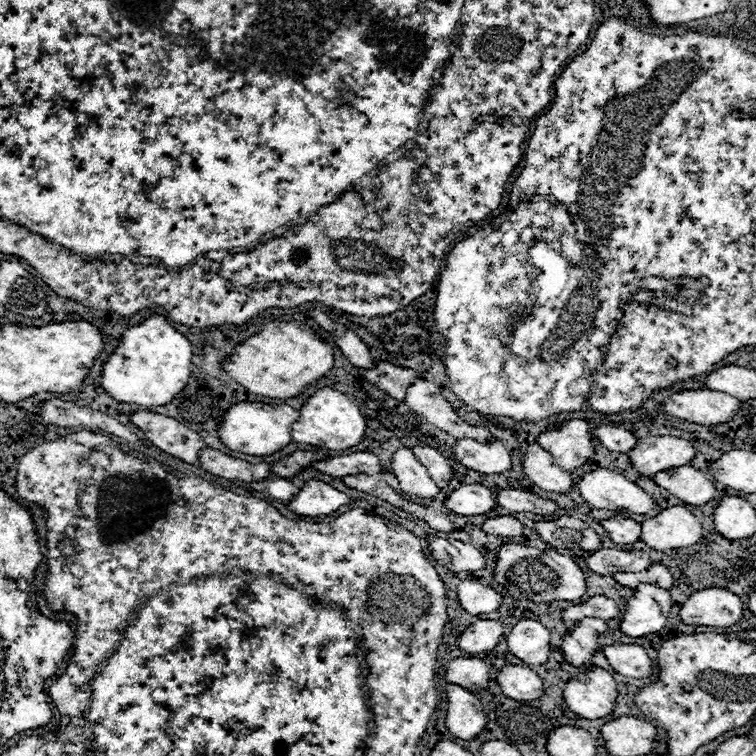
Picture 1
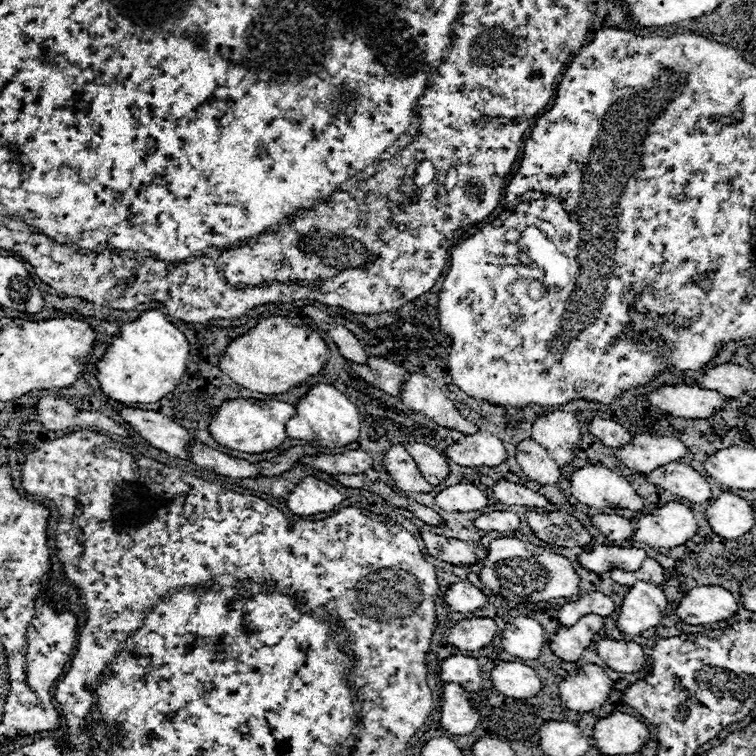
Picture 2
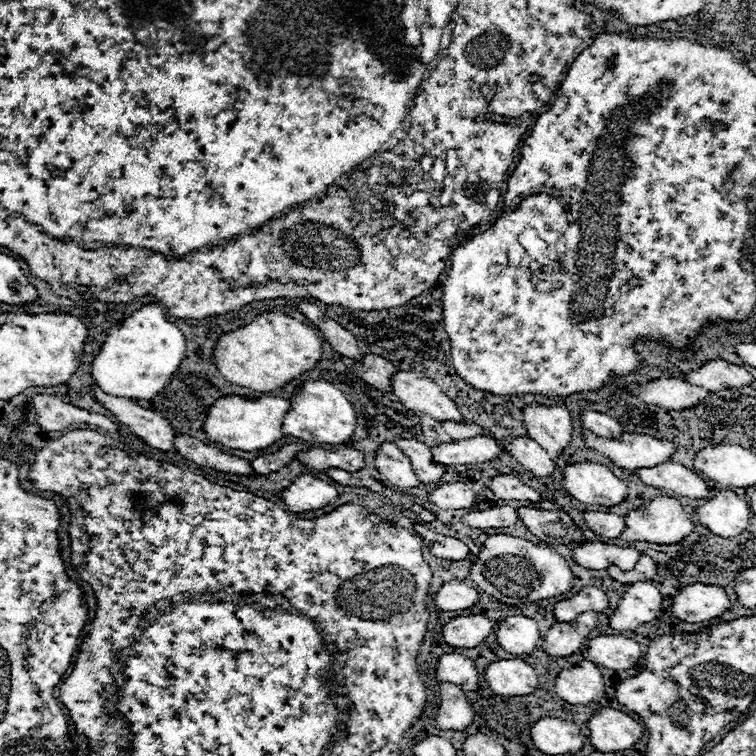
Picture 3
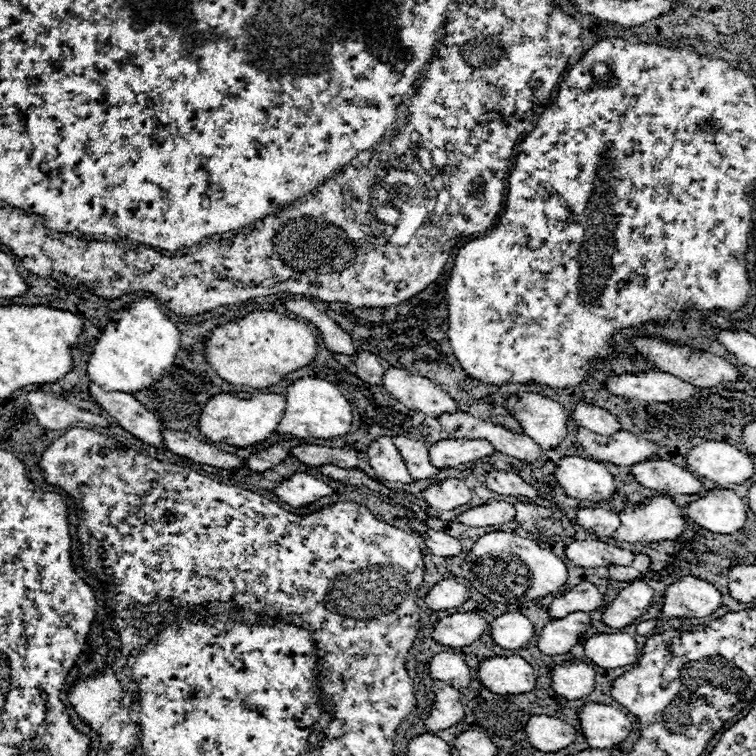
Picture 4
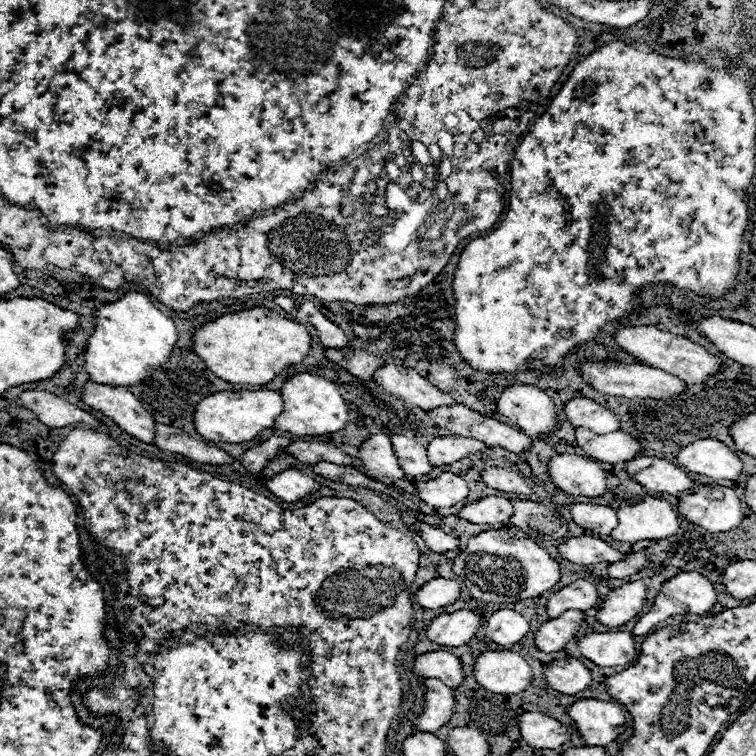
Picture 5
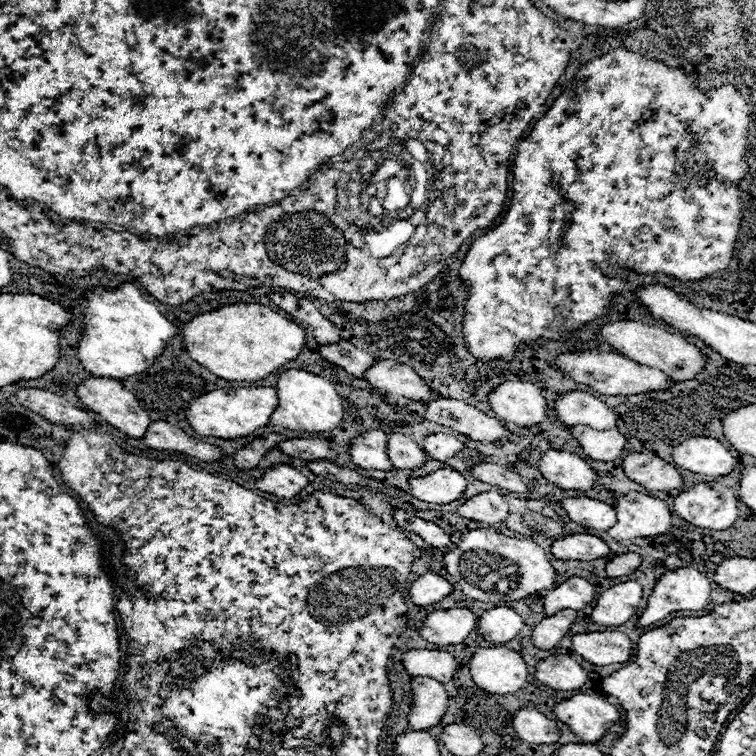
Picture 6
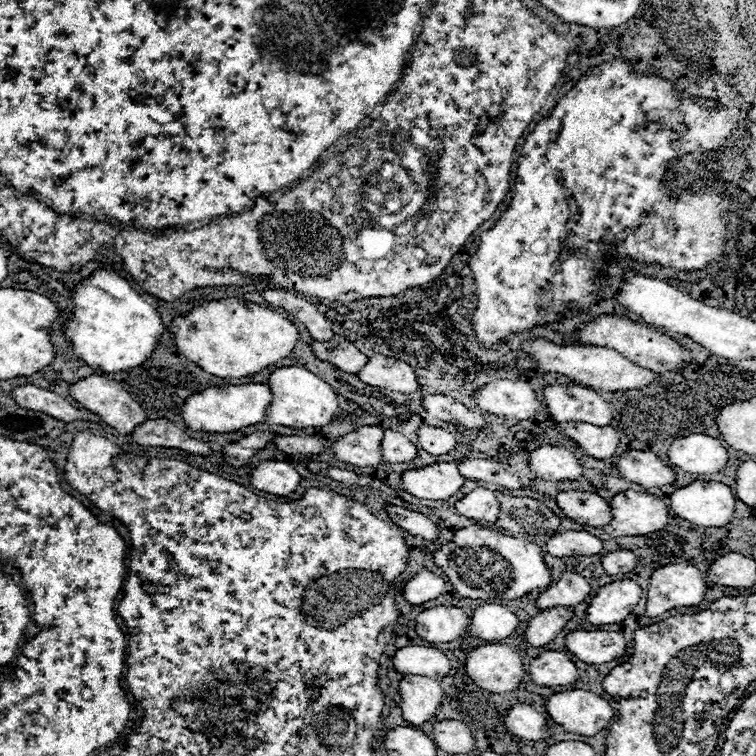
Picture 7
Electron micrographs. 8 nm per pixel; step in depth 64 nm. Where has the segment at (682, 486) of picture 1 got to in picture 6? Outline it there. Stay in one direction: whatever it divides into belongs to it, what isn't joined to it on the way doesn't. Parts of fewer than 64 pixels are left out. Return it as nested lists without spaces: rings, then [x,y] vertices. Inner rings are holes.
[[[632,452],[622,460],[622,468],[632,482],[648,490],[666,492],[684,486],[684,478],[680,476],[678,468],[652,454]]]

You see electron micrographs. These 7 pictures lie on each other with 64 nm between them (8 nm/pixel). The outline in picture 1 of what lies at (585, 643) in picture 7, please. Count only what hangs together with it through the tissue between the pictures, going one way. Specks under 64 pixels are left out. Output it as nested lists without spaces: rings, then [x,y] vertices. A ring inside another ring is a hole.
[[[614,644],[602,648],[614,672],[626,678],[650,678],[654,676],[654,662],[646,650],[638,644]]]

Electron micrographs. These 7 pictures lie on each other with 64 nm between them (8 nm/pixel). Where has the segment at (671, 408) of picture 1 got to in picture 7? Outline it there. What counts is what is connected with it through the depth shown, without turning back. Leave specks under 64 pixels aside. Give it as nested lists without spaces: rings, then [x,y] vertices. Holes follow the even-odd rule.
[[[526,342],[524,350],[530,352],[538,362],[540,368],[546,372],[558,372],[572,378],[578,384],[590,386],[596,392],[618,392],[618,390],[634,390],[652,384],[658,374],[654,370],[642,368],[612,348],[598,348],[598,346],[558,346],[550,342]]]

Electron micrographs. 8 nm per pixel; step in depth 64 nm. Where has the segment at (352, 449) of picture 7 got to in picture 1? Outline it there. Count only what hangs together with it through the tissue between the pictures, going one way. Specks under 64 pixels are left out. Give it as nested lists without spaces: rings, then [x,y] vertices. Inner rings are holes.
[[[400,448],[392,456],[392,472],[400,482],[400,490],[420,498],[434,498],[440,488],[432,482],[426,468],[418,462],[410,448]]]

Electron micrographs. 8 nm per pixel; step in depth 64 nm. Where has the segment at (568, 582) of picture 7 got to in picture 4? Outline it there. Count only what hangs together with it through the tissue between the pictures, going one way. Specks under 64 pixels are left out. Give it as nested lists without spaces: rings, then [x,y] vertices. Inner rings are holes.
[[[580,582],[566,594],[554,598],[548,612],[552,618],[564,618],[572,612],[592,612],[604,604],[604,594],[590,582]]]

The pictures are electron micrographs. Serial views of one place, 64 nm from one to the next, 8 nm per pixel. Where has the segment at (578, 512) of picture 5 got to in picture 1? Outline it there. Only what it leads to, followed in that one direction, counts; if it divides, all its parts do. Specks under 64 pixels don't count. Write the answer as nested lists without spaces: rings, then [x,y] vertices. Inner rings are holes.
[[[608,518],[602,520],[602,526],[616,544],[634,544],[640,540],[640,524],[630,518]]]

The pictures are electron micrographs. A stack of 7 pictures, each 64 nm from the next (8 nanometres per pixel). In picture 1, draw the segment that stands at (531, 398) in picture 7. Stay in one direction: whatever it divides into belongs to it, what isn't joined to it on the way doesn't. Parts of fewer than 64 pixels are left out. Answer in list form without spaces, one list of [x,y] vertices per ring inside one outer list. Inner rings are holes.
[[[568,420],[562,428],[542,432],[536,442],[554,456],[558,466],[572,472],[582,468],[596,454],[592,428],[584,420]]]

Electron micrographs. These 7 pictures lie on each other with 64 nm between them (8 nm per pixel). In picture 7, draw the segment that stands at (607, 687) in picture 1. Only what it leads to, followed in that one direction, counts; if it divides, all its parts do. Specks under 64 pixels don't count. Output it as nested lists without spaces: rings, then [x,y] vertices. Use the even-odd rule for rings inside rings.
[[[544,652],[530,662],[528,672],[538,686],[574,686],[580,680],[576,664],[564,652]]]

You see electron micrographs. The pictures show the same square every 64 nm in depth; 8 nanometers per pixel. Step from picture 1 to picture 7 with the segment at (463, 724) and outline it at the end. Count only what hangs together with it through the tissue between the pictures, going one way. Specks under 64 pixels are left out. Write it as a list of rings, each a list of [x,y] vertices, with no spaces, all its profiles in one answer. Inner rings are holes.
[[[404,676],[400,682],[400,692],[402,716],[412,726],[420,726],[434,718],[444,698],[440,682],[426,676]]]

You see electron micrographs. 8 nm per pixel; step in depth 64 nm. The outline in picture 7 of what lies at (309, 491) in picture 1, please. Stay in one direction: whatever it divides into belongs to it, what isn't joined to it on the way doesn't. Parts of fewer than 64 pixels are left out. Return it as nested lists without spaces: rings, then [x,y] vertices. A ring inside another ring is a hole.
[[[260,462],[252,472],[252,486],[276,496],[290,496],[302,482],[302,476],[288,462]]]

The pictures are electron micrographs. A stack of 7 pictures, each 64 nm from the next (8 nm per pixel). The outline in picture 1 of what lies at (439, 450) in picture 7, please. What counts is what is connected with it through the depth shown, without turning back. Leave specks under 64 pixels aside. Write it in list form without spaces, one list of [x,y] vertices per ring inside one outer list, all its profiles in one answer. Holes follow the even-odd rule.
[[[472,438],[458,440],[454,446],[454,456],[462,466],[482,474],[502,474],[512,468],[510,452],[498,440],[492,444],[482,444]]]

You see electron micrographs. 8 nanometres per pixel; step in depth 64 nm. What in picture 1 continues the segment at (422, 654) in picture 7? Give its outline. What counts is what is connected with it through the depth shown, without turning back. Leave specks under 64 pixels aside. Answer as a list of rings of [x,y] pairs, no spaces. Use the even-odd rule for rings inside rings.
[[[456,658],[446,668],[446,682],[458,684],[468,692],[476,692],[488,686],[490,666],[478,658]]]

